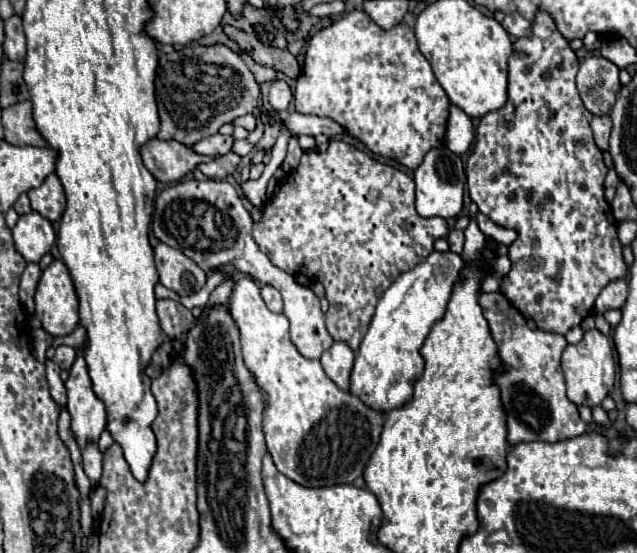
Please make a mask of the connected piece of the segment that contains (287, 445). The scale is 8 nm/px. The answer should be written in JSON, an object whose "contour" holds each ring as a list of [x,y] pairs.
{"contour":[[[240,277],[234,283],[230,307],[228,307],[236,327],[240,331],[244,365],[252,373],[256,385],[264,391],[264,437],[266,447],[280,473],[304,487],[326,487],[338,483],[352,483],[362,475],[372,451],[376,449],[382,433],[384,415],[366,407],[352,393],[340,391],[324,373],[320,361],[306,359],[290,341],[288,319],[282,313],[272,313],[260,297],[260,287],[252,277]]]}

